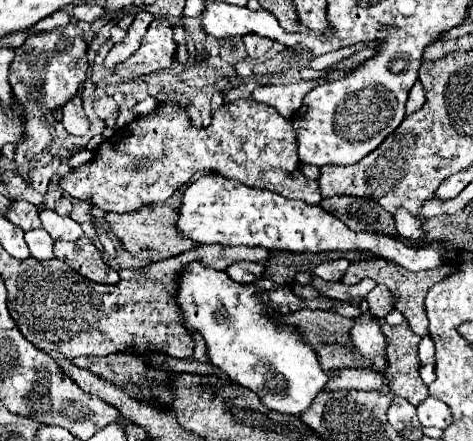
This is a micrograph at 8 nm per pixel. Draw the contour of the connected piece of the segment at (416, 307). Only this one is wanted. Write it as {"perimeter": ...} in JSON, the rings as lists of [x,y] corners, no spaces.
{"perimeter":[[[373,259],[373,261],[363,261],[363,263],[351,263],[351,267],[347,269],[343,283],[347,285],[357,285],[363,279],[373,279],[377,285],[385,285],[391,295],[395,297],[395,307],[399,307],[399,311],[403,313],[403,317],[407,319],[407,323],[411,325],[411,329],[425,337],[427,335],[427,315],[425,315],[425,307],[423,307],[423,299],[427,295],[427,291],[439,283],[439,279],[445,279],[447,275],[451,275],[451,271],[457,271],[457,267],[451,265],[443,265],[437,269],[427,269],[427,271],[419,271],[419,273],[411,273],[399,265],[395,265],[393,261],[385,261],[385,259]]]}

